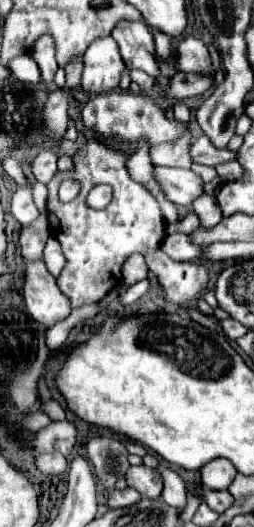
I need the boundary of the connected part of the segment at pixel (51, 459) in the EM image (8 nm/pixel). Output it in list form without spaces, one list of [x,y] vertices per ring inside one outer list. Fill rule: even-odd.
[[[46,453],[46,455],[36,457],[36,467],[48,475],[60,475],[68,469],[68,461],[60,453]]]

